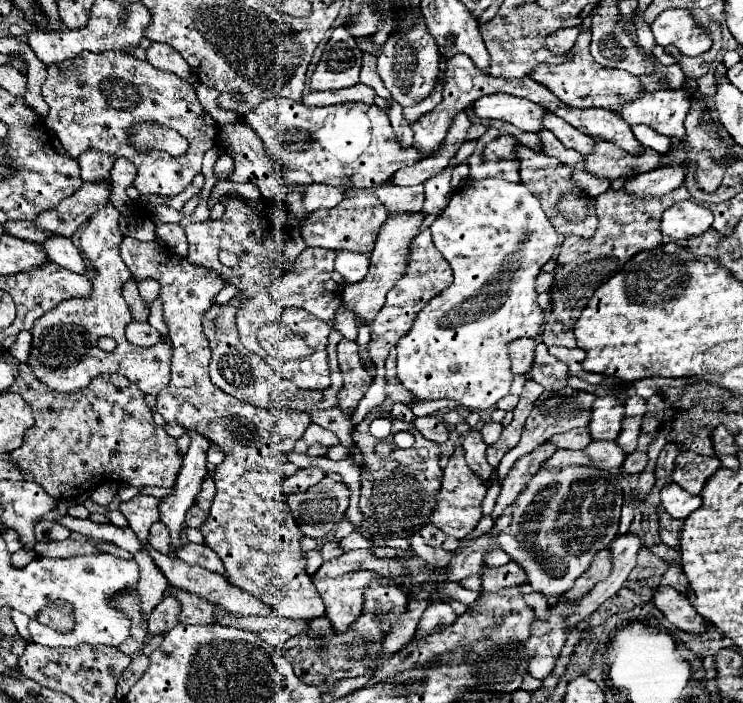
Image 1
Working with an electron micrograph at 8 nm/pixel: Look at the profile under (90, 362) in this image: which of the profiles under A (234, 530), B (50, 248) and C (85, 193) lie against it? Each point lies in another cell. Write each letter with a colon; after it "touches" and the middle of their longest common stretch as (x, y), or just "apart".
A: touches (170, 366)
B: touches (83, 256)
C: touches (94, 213)

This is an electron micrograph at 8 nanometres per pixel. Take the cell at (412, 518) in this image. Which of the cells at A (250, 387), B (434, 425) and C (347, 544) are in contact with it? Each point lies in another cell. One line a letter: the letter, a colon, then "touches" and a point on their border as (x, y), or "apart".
A: touches (351, 435)
B: touches (423, 436)
C: touches (363, 534)

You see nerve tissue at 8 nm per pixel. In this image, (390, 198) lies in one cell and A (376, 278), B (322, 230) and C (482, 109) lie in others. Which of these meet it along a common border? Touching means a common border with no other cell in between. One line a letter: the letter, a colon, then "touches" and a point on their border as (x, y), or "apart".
A: touches (405, 212)
B: touches (380, 201)
C: apart

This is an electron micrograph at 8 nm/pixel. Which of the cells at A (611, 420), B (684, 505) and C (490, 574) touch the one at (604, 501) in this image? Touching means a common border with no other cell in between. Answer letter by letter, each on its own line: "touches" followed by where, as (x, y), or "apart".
A: apart
B: apart
C: touches (522, 568)

